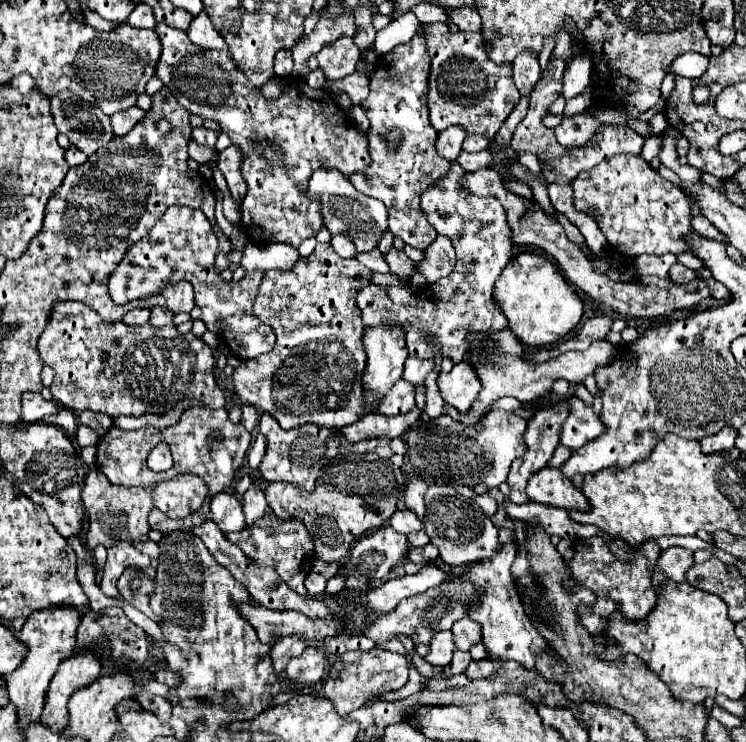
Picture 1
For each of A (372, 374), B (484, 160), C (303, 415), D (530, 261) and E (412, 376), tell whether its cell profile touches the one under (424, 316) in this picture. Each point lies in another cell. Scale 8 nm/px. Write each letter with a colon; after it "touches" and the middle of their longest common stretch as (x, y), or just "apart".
A: touches (394, 326)
B: touches (462, 167)
C: touches (357, 304)
D: touches (493, 288)
E: touches (420, 358)

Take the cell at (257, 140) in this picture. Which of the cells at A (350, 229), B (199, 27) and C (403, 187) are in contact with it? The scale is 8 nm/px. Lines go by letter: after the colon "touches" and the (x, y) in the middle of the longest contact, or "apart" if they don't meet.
A: touches (315, 198)
B: touches (201, 46)
C: touches (370, 157)

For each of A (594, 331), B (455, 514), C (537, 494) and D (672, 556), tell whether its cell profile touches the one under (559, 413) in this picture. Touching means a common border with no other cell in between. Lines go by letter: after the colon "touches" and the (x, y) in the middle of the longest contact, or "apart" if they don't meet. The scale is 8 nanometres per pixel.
A: apart
B: apart
C: touches (529, 480)
D: apart

